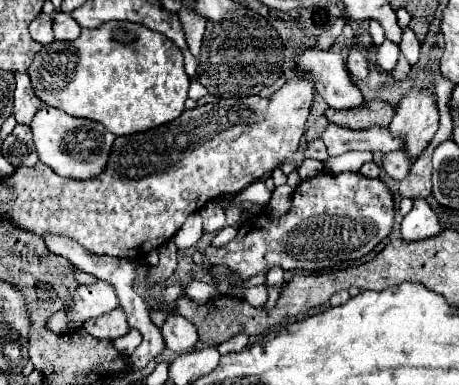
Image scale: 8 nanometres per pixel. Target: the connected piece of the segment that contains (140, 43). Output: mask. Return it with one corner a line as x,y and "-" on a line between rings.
105,22
93,30
83,28
79,38
71,42
71,48
69,42
61,40
45,44
33,58
29,76
39,100
67,112
69,116
101,122
115,136
145,132
181,116
189,90
189,78
183,70
181,50
177,50
177,46
163,34
151,32
149,28
133,22

